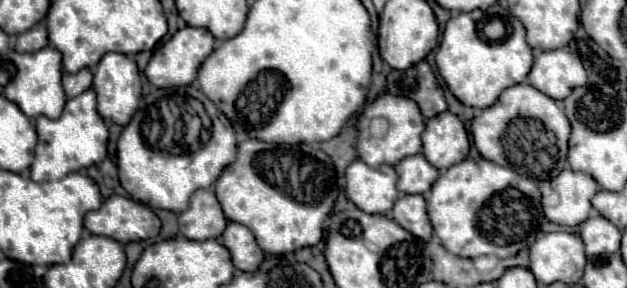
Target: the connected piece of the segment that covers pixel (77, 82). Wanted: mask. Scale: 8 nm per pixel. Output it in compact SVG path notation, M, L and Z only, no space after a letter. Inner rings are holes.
M83 69L83 71L75 73L75 75L63 73L63 89L65 89L65 93L67 93L69 99L75 97L75 95L79 95L79 93L83 93L83 91L87 91L91 85L93 85L93 73L91 73L91 69Z

